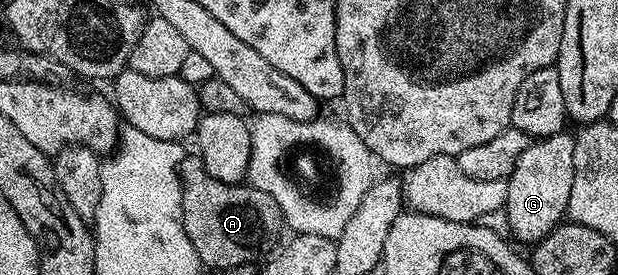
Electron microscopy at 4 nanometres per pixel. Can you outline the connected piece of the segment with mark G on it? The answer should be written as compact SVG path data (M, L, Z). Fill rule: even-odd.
M570 132L554 133L552 137L540 137L532 140L531 145L521 153L517 159L517 167L506 178L507 203L507 228L510 236L515 236L519 241L534 243L545 239L567 217L569 207L569 191L573 191L573 151L575 139Z

